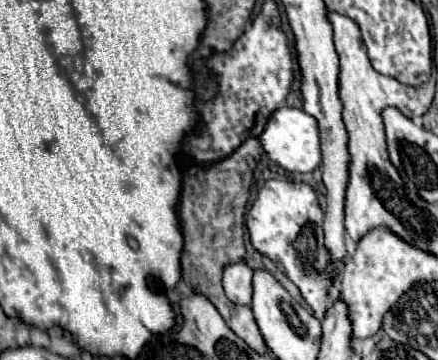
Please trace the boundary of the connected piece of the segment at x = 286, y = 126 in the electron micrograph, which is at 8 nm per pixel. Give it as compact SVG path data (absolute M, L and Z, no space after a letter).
M280 107L272 113L272 117L266 123L264 133L260 135L260 143L268 157L282 165L286 171L294 173L308 173L322 165L322 153L320 153L320 129L318 121L294 107Z

